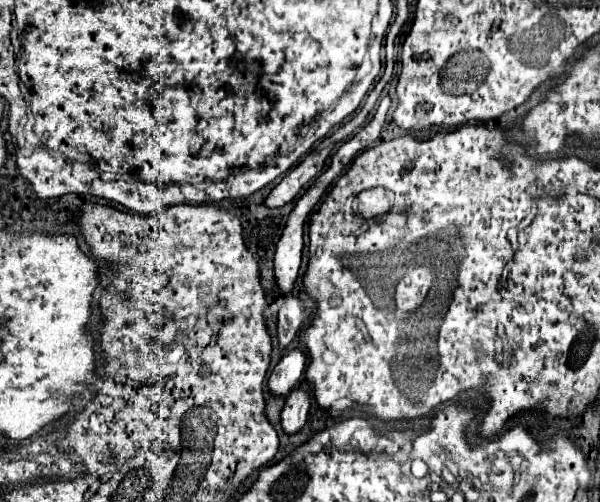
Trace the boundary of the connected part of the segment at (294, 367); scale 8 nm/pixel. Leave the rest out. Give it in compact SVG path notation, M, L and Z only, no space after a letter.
M286 350L286 354L282 356L282 360L276 364L268 378L268 392L278 398L286 398L300 382L302 372L304 354L300 350Z

